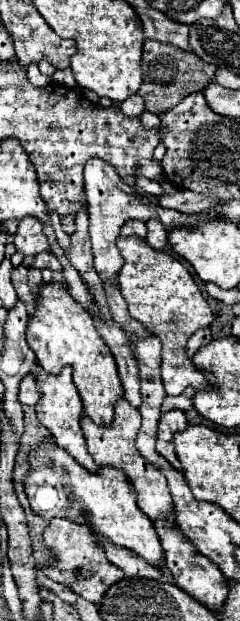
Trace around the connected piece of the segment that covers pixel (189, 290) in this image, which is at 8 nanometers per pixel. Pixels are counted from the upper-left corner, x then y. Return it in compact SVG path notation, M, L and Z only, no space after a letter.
M119 237L117 249L125 257L125 265L119 273L119 287L129 305L129 313L133 319L141 321L153 335L157 335L163 345L161 377L167 395L181 395L185 387L207 391L209 381L185 355L187 339L197 329L203 329L213 321L211 307L195 285L191 273L173 255L155 251L139 237Z

